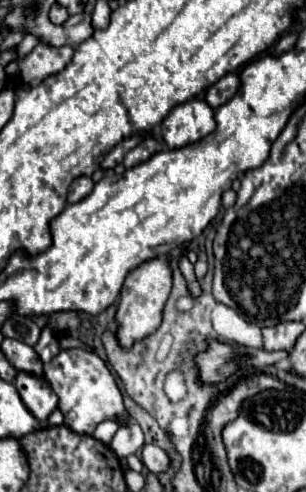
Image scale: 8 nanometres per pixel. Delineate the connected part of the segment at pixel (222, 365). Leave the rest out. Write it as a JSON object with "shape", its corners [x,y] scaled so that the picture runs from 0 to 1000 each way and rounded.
{"shape":[[[680,689],[680,709],[641,726],[654,746],[654,770],[673,778],[719,778],[739,766],[752,766],[771,746],[784,742],[824,742],[824,746],[863,746],[895,742],[908,734],[941,730],[941,713],[863,713],[863,709],[824,709],[824,705],[758,705],[725,701],[699,689]]]}

